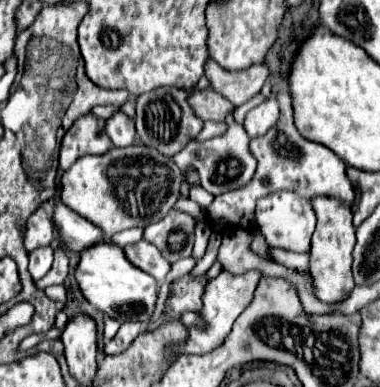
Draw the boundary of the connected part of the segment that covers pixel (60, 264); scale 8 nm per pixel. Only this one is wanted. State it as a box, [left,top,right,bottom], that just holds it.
[36,245,68,289]

